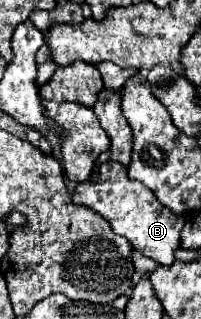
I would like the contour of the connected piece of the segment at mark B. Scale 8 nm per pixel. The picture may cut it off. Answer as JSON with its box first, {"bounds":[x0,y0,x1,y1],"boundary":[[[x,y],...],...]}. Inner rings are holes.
{"bounds":[72,160,184,266],"boundary":[[[112,160],[102,162],[98,166],[98,178],[76,184],[72,200],[76,204],[96,210],[102,218],[110,222],[116,234],[126,236],[136,250],[140,250],[144,256],[148,256],[156,264],[170,266],[176,260],[174,252],[180,246],[184,216],[172,214],[166,206],[160,206],[152,190],[148,190],[146,186],[140,186],[140,182],[132,182],[128,178],[128,170],[120,162],[112,162]]]}

